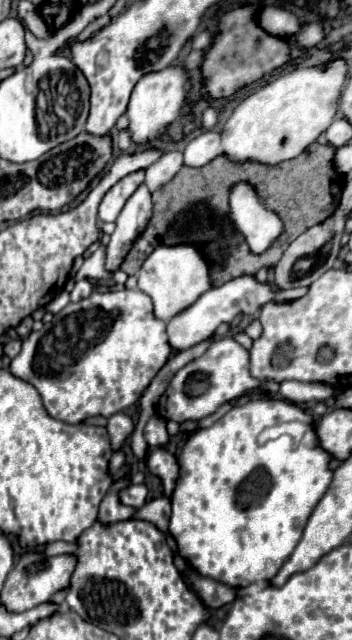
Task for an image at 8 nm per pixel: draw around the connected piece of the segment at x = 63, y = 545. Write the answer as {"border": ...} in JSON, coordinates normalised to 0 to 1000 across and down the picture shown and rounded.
{"border":[[[159,845],[128,853],[125,866],[131,869],[156,869],[170,866],[199,866],[216,859],[216,848],[190,848],[182,845]]]}

